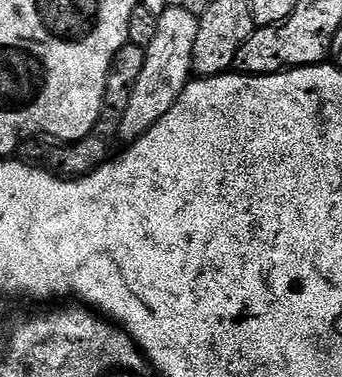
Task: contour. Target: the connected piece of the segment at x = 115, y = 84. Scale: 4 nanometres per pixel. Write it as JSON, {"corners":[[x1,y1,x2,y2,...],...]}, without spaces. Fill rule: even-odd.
{"corners":[[122,57,115,58,109,72,109,80,107,81,107,101,103,115,99,118,99,123,89,132,89,136,85,136,80,142,72,142,64,144,54,140,48,140,46,137,40,136,32,138,26,143,25,154,26,161,32,164,38,164,60,176,69,178,83,178,87,174,91,174,98,166,103,166,112,157,115,142,120,141,119,125,123,119,125,108,129,104,129,96,133,96,133,88,137,84,137,80,141,76,142,61,135,60,135,63,126,70,123,67,124,59]]}

